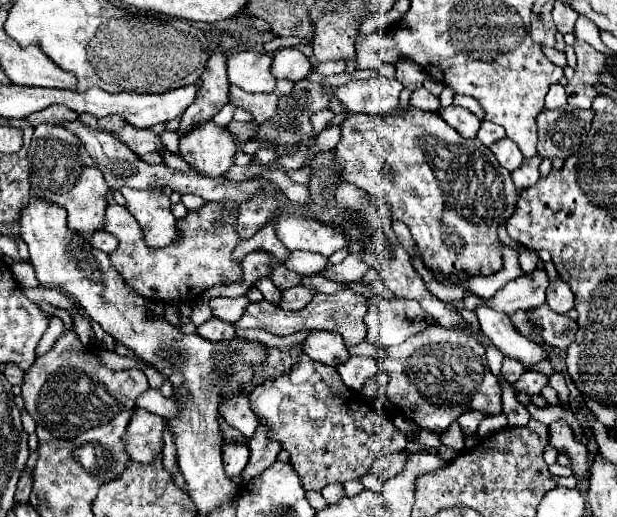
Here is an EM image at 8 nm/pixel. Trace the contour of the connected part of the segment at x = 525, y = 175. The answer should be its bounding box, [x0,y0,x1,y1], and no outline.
[511,155,543,189]

